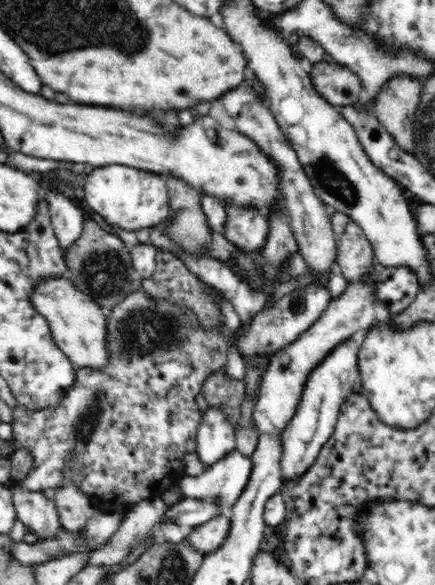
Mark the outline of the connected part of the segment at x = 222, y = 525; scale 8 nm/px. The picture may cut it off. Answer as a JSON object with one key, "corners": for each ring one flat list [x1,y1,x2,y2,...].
{"corners":[[229,514,216,516,195,527,193,531,187,531,184,539,196,552,205,556,210,555,222,546,228,536,230,521]]}

